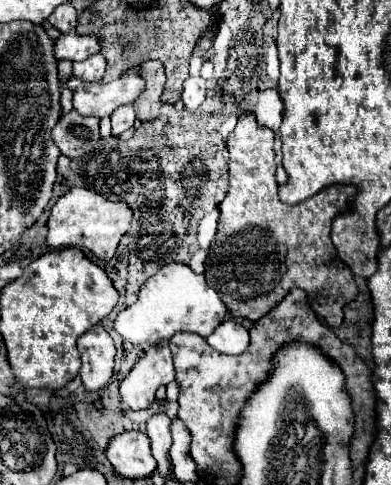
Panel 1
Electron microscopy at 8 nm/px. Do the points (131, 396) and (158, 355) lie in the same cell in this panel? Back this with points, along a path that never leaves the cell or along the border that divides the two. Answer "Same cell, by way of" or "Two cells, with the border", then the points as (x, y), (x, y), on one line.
Same cell, by way of (140, 375)

